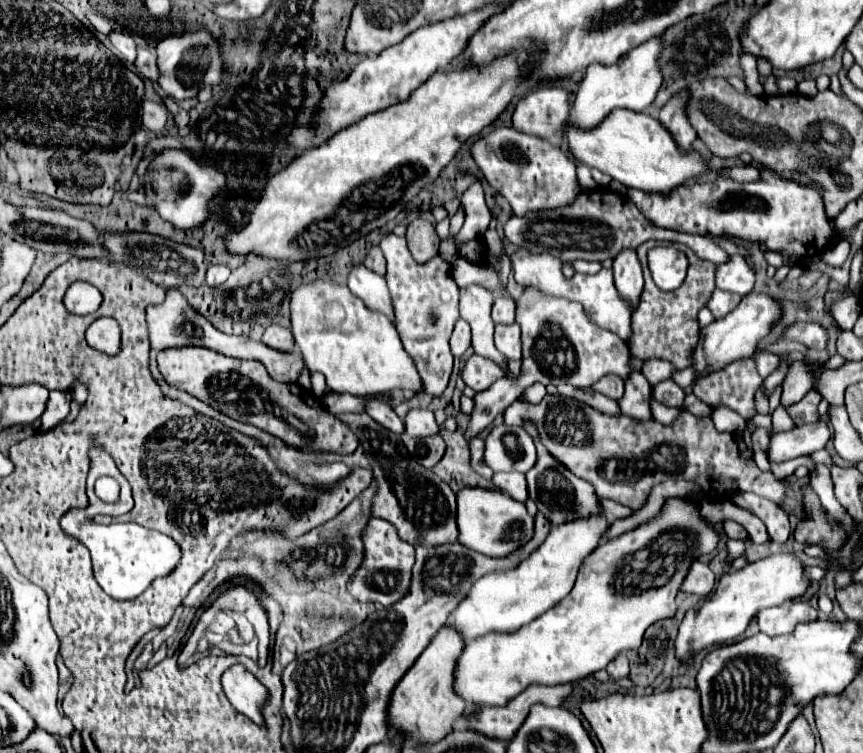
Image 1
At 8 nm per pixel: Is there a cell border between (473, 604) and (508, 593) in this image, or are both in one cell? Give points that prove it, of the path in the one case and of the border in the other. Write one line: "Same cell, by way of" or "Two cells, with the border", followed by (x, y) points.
Same cell, by way of (491, 603)

